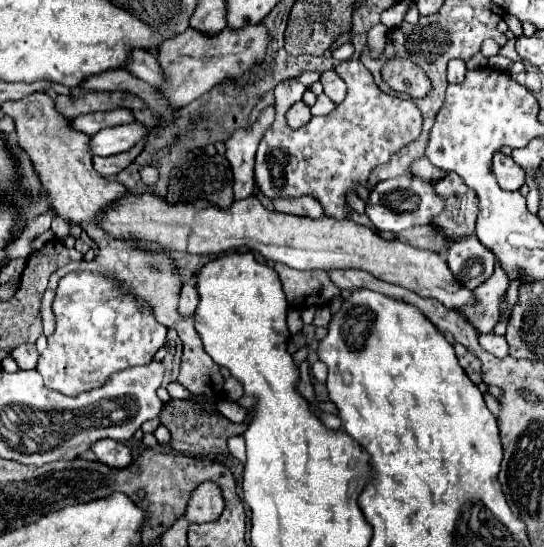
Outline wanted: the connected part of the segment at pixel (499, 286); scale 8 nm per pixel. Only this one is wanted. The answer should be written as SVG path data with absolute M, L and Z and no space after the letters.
M496 266L490 280L474 290L474 296L478 296L478 304L474 304L474 308L462 308L462 314L470 320L472 326L476 326L478 332L486 334L494 330L496 322L500 320L500 304L506 290L508 278L500 266Z

